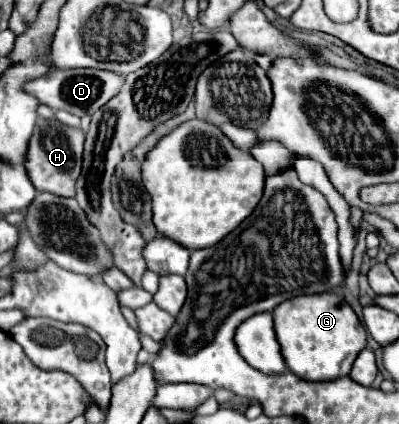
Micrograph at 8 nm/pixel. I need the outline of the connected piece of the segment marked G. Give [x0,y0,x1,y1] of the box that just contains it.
[272,291,366,381]

